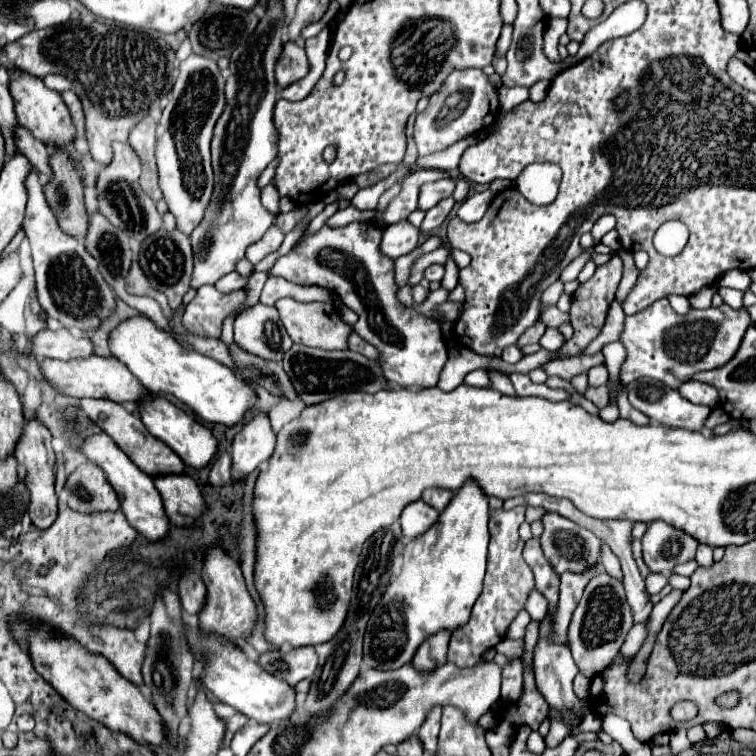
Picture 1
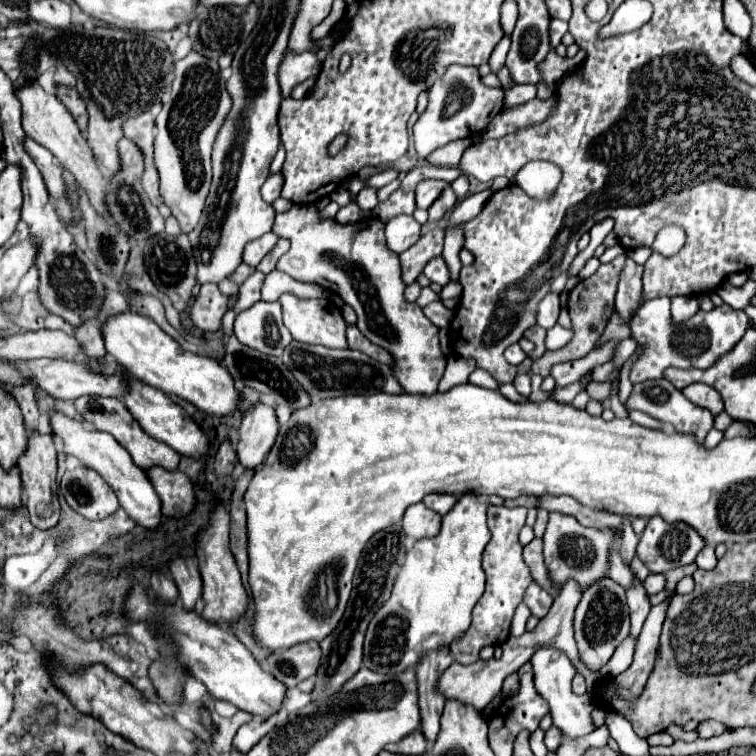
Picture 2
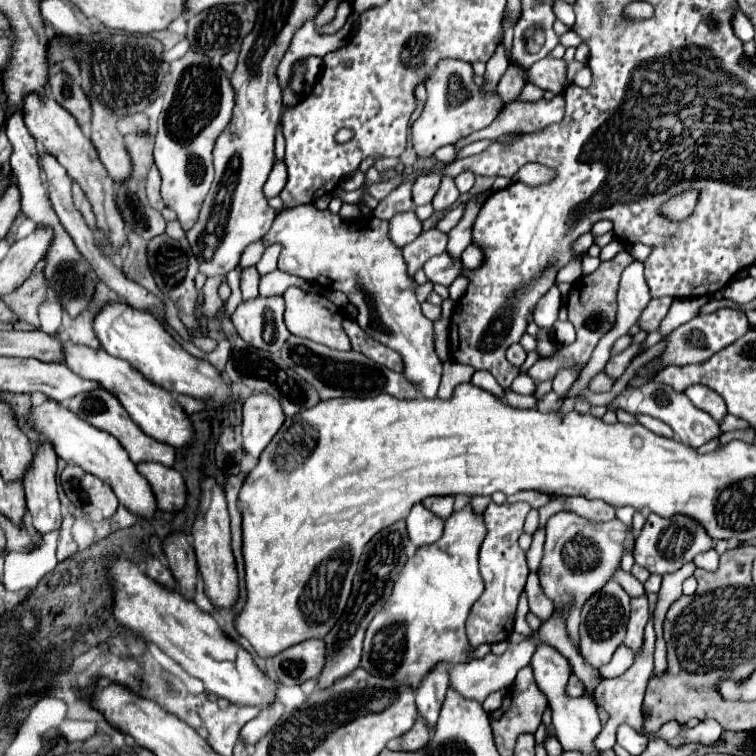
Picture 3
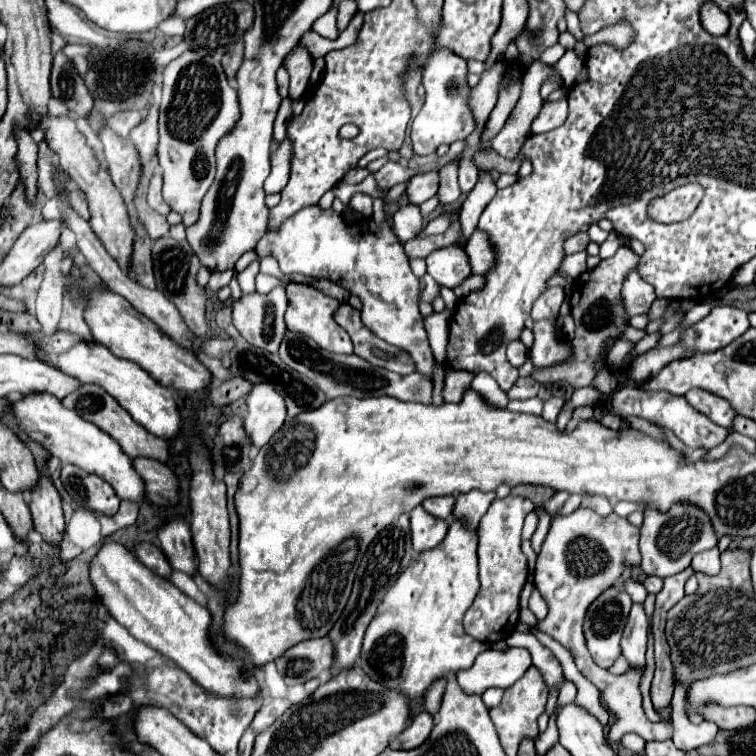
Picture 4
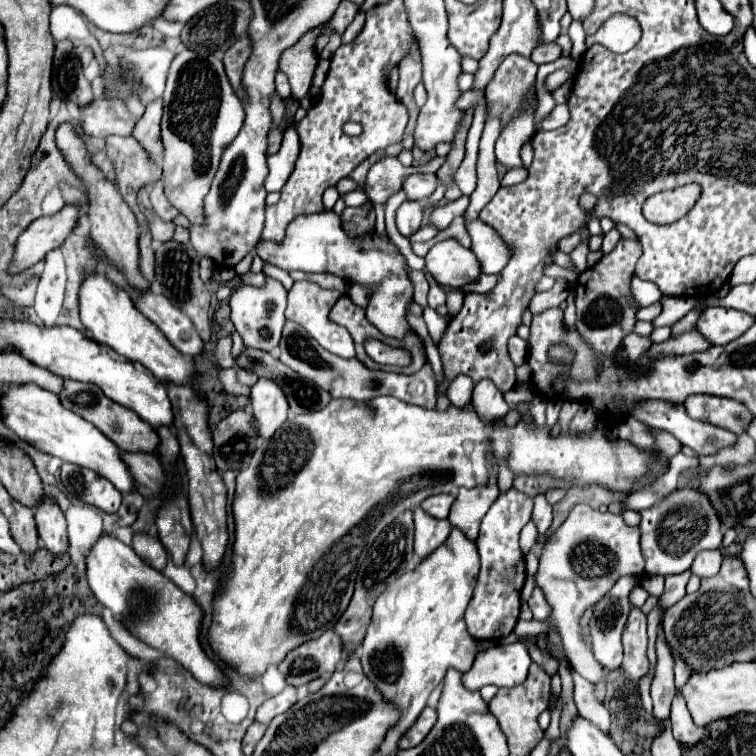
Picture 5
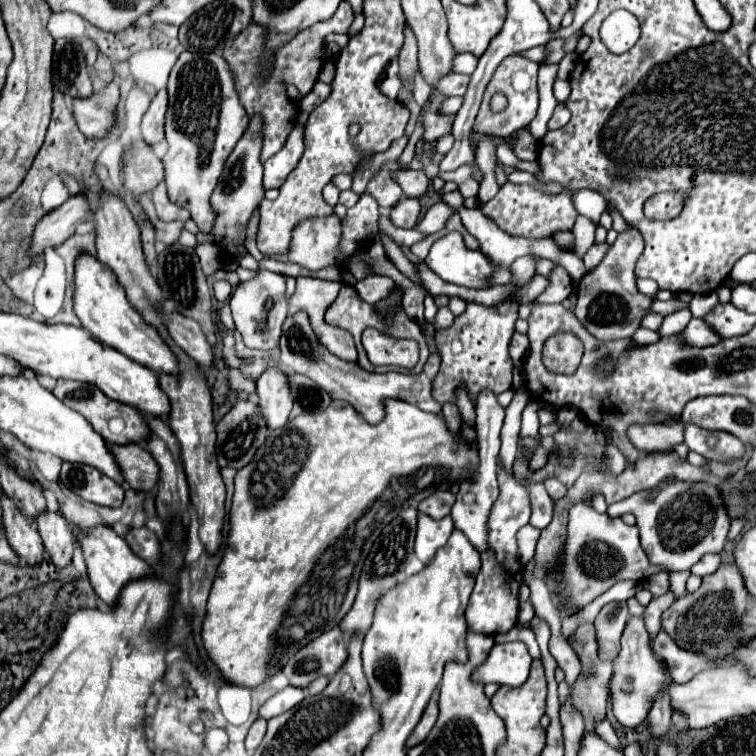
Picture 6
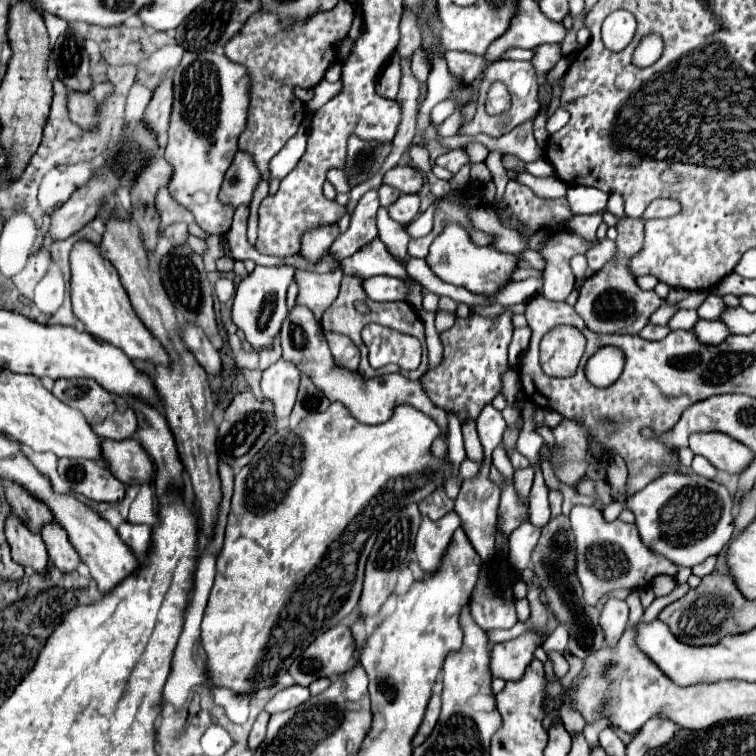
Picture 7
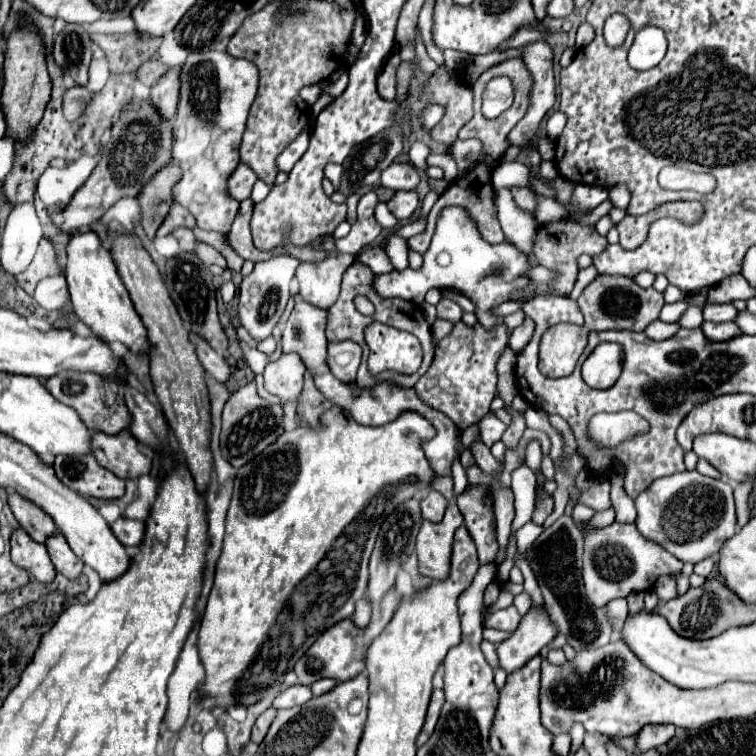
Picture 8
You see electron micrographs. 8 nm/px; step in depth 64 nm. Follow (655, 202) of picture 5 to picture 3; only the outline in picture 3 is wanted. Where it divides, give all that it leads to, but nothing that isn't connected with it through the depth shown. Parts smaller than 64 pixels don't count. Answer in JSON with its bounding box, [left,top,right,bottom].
[662,190,698,220]

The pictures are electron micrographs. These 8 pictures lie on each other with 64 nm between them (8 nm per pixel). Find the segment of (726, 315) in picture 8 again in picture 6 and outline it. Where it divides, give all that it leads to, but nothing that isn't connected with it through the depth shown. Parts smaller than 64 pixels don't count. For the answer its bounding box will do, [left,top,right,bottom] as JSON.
[690,292,718,318]

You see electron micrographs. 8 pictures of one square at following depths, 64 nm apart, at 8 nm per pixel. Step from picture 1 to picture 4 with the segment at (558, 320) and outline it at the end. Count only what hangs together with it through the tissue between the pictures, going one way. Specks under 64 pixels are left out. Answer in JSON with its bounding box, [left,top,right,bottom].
[532,288,564,320]

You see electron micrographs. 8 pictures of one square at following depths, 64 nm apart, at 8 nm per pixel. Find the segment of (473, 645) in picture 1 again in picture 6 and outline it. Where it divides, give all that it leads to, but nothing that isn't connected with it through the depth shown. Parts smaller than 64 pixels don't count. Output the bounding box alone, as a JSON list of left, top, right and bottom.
[466,460,530,636]

